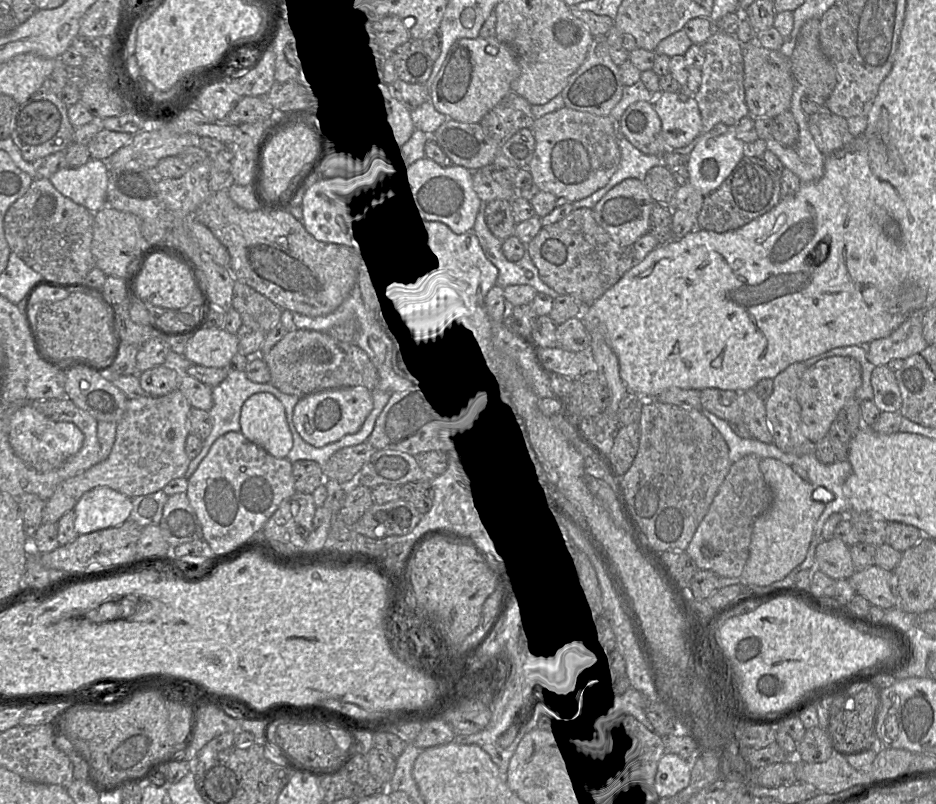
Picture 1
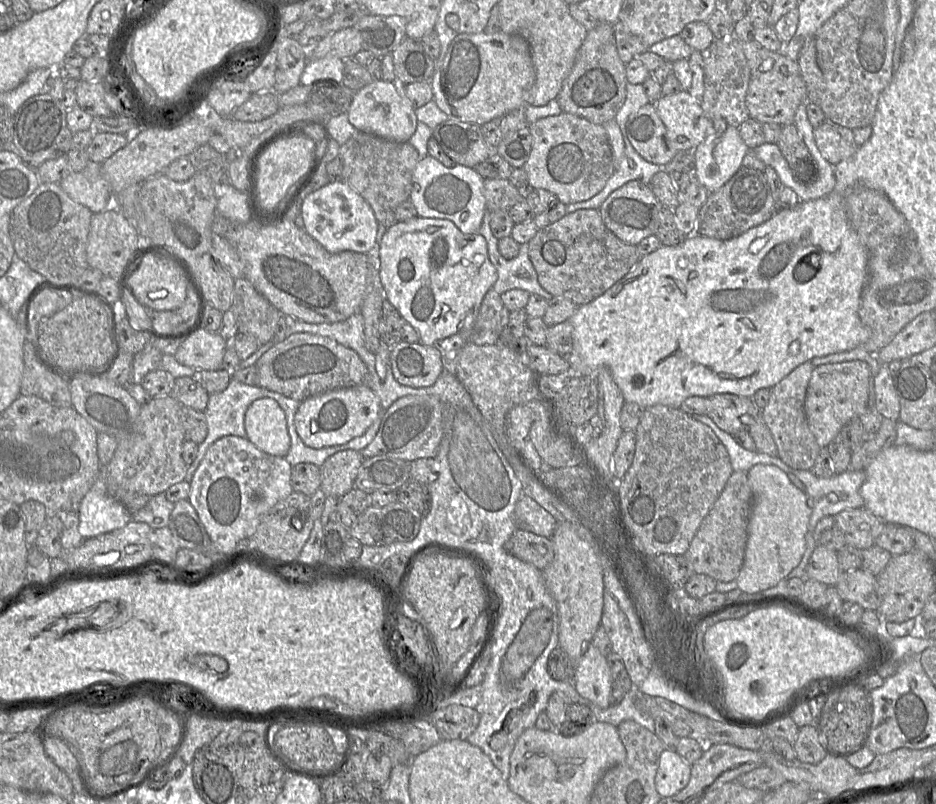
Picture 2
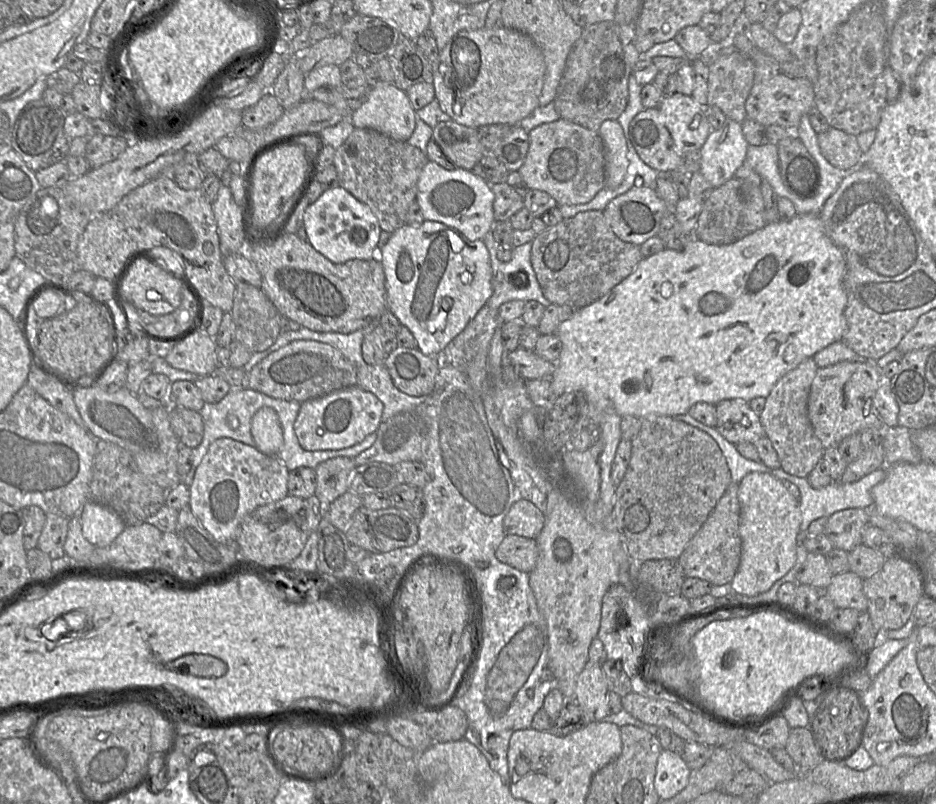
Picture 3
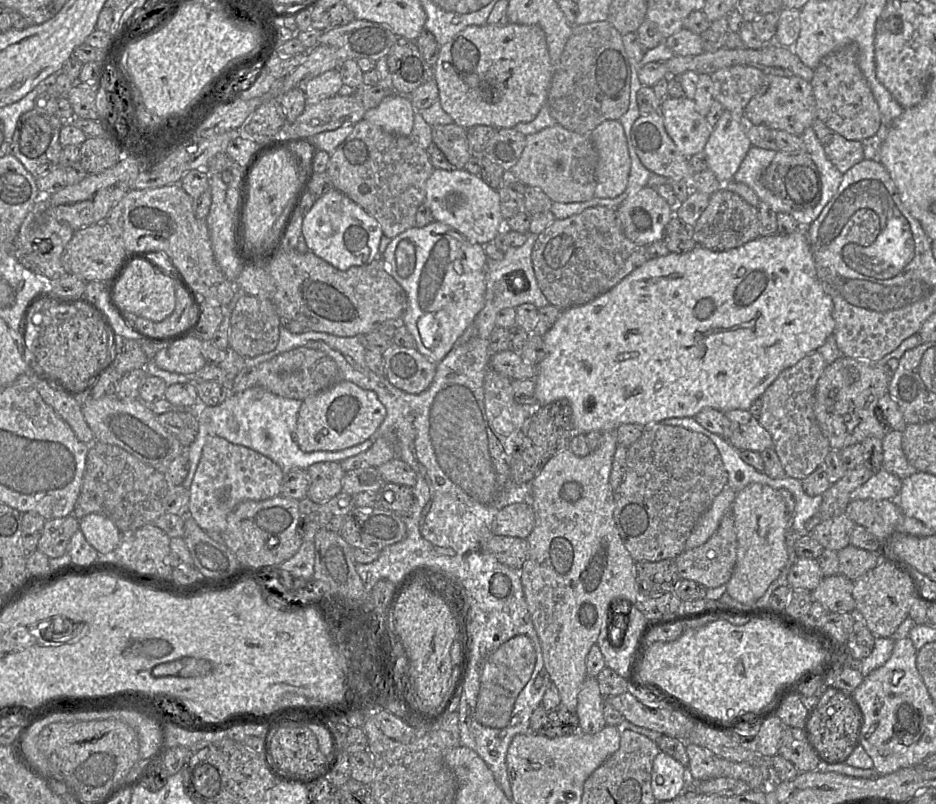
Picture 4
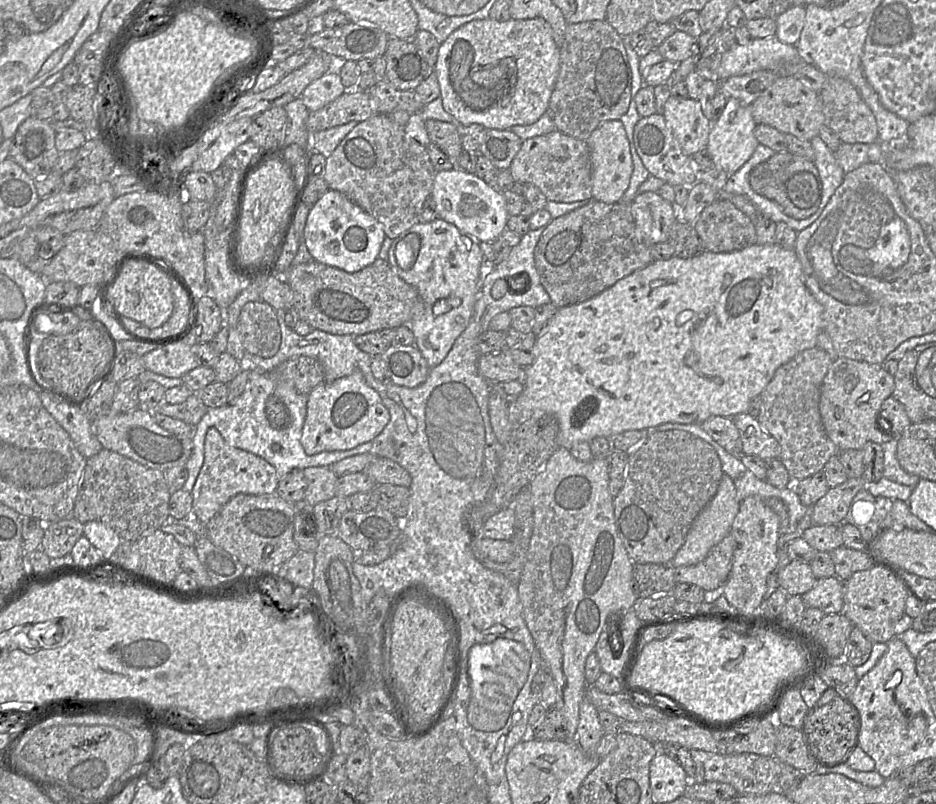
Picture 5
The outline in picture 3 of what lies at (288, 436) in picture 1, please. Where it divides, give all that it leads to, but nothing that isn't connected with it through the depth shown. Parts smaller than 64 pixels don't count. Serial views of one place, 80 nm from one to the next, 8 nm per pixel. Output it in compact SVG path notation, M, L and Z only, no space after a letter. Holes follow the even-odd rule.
M268 406L261 407L253 415L251 434L255 447L269 456L277 456L284 444L279 416L273 408Z

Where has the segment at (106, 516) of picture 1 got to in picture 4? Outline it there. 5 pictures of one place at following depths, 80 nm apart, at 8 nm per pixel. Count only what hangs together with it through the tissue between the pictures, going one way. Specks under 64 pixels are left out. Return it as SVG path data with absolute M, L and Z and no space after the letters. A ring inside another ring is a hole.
M90 513L79 519L79 529L100 555L110 555L122 539L114 522L99 513Z

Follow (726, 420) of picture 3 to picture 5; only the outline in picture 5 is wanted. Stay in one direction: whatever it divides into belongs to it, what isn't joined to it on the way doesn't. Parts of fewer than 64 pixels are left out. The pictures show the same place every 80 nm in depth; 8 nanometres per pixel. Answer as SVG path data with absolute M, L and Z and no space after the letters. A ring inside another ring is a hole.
M742 413L732 416L732 421L739 430L744 454L756 455L763 460L780 457L779 443L761 428L757 418Z

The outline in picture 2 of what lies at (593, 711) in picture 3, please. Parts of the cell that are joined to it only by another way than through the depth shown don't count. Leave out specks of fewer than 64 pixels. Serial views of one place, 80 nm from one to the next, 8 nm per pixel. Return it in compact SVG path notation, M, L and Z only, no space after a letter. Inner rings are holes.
M592 643L576 666L573 683L583 698L601 708L610 706L613 687L610 668L606 657Z

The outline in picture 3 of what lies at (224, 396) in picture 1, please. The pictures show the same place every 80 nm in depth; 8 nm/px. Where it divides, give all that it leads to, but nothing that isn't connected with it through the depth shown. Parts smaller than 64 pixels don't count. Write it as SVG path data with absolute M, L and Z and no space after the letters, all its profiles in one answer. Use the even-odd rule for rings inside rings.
M231 387L231 390L219 402L217 403L205 402L204 406L200 411L200 414L204 422L203 439L197 447L192 448L193 460L191 468L187 473L187 475L182 478L182 483L184 483L187 487L190 487L196 469L199 466L204 455L207 453L210 444L218 438L228 437L255 447L254 439L251 434L251 420L253 415L257 412L257 410L265 406L261 404L271 403L270 401L272 401L271 396L268 396L259 391L255 391L250 388Z

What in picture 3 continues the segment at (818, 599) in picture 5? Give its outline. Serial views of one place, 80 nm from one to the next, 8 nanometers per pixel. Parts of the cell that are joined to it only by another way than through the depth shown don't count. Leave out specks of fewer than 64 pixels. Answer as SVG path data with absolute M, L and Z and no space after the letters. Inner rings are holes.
M852 571L833 575L825 593L837 608L867 611L868 601L863 591L863 579Z

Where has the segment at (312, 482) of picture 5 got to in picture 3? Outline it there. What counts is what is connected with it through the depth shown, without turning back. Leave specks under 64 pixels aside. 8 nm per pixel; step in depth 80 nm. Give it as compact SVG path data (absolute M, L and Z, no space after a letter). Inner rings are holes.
M345 456L327 459L315 468L315 495L321 503L329 505L349 490L356 468L354 458Z

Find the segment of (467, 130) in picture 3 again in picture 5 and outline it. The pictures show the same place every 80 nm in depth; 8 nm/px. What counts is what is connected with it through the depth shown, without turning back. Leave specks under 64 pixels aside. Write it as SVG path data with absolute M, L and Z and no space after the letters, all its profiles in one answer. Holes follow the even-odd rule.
M434 119L425 120L425 128L431 143L437 145L448 157L453 167L456 166L463 151L457 124L447 123Z

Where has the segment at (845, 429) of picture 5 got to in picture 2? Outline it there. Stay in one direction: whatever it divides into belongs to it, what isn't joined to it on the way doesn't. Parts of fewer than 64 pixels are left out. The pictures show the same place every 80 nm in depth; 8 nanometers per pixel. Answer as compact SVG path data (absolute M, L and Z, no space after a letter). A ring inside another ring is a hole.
M861 360L816 366L808 383L804 411L809 428L820 447L826 447L854 417L862 416L869 405L871 370Z

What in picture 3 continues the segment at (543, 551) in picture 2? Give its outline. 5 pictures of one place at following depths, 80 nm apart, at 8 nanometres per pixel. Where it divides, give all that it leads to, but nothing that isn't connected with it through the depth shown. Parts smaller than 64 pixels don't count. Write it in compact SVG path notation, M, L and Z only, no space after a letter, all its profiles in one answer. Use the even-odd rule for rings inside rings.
M506 535L496 550L496 557L522 572L530 573L538 559L536 540L519 535Z

